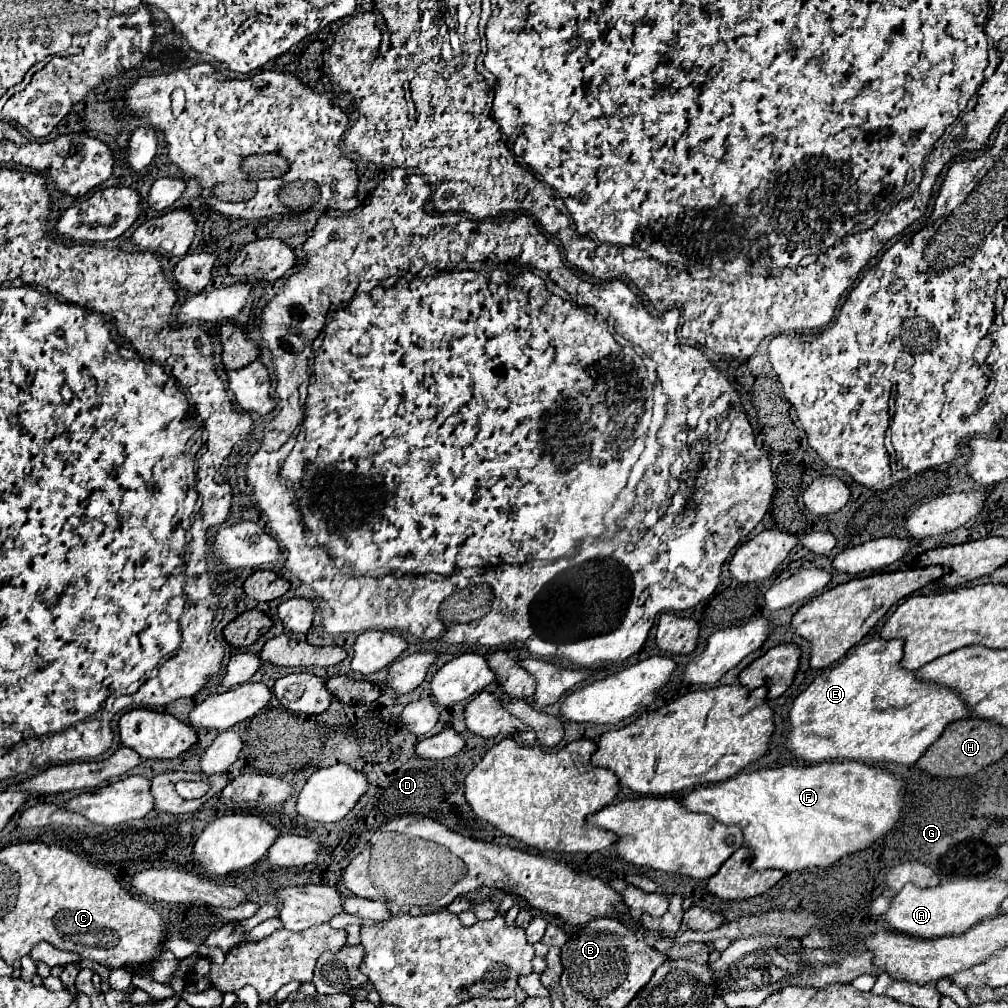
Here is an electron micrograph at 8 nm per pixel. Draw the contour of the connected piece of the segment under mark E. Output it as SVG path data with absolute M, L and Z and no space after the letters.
M869 640L817 676L791 704L785 748L807 764L857 760L913 766L949 722L967 718L969 712L949 688L915 680L899 666L901 656L903 642Z

